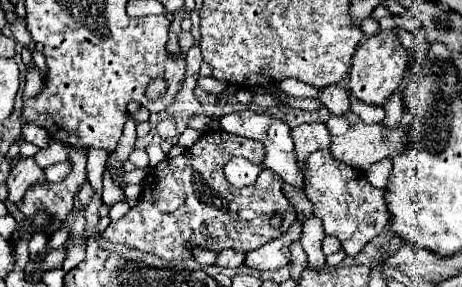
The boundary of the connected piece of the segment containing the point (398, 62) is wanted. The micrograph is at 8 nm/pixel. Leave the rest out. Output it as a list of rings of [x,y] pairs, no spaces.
[[[381,30],[379,34],[365,38],[357,46],[353,54],[353,62],[351,62],[351,72],[349,72],[349,80],[351,80],[349,90],[351,94],[355,94],[359,100],[367,104],[383,106],[403,82],[405,66],[407,66],[407,52],[399,44],[395,30]]]

